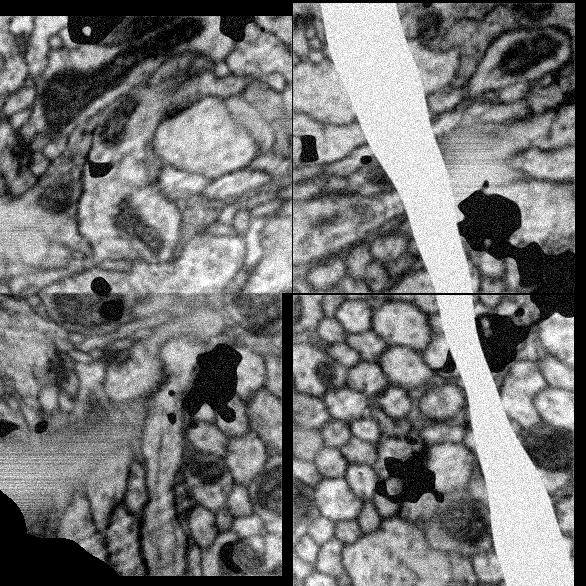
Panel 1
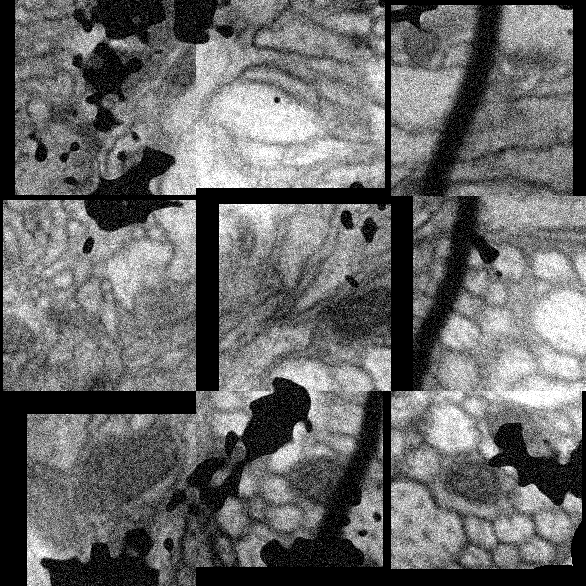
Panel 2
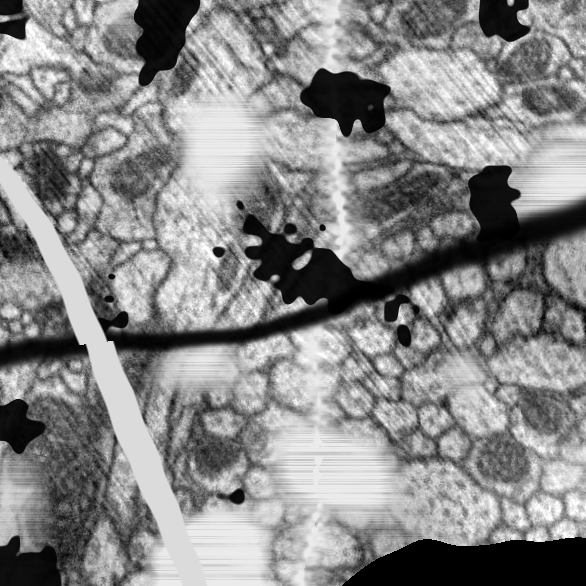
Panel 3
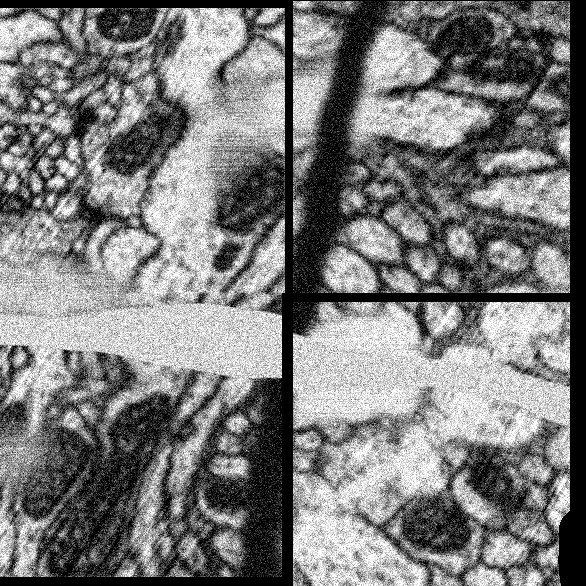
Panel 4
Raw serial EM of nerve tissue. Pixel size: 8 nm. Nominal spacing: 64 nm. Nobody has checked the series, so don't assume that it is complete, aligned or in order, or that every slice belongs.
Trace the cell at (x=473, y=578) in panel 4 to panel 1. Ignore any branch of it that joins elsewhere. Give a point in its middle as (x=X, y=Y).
(x=491, y=570)

